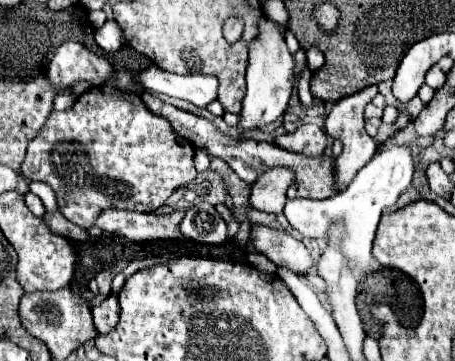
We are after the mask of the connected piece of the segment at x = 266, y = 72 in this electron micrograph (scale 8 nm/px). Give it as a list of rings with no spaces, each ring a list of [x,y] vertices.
[[[263,16],[257,24],[259,36],[249,42],[249,66],[247,66],[247,94],[243,98],[243,110],[239,118],[239,132],[257,130],[273,124],[287,110],[287,102],[293,90],[293,56],[283,40],[279,26]]]

